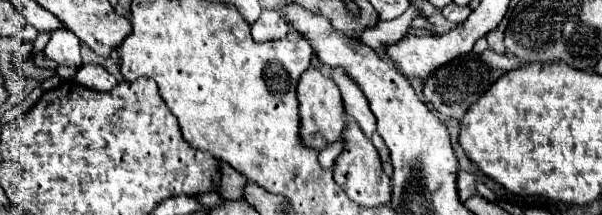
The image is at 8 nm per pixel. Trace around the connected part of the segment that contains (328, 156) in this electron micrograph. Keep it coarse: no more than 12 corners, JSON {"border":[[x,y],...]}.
{"border":[[344,133],[318,155],[324,169],[332,167],[344,149]]}

